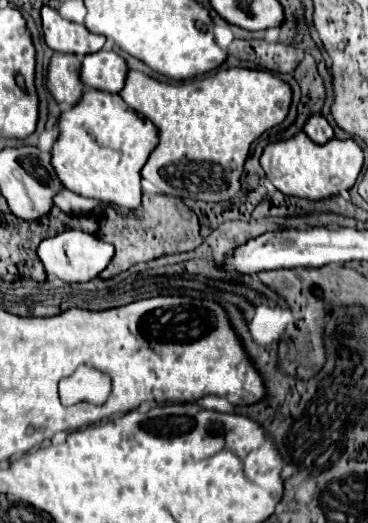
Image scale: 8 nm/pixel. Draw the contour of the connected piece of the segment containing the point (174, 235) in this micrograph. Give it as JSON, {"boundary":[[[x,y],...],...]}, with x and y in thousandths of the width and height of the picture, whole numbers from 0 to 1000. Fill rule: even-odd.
{"boundary":[[[391,373],[386,403],[348,403],[337,415],[304,396],[288,396],[272,411],[272,453],[299,461],[315,472],[315,491],[272,522],[277,533],[299,533],[342,518],[364,503],[413,499],[440,488],[522,480],[549,465],[538,419],[522,400],[511,400],[484,377],[467,373]],[[337,423],[337,426],[332,426]],[[332,426],[332,434],[326,434]],[[332,442],[332,449],[326,449]]]}

